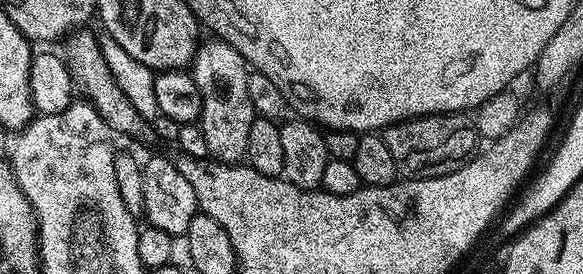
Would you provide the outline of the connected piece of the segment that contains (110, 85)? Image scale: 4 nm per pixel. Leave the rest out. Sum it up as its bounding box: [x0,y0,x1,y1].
[64,28,158,144]

